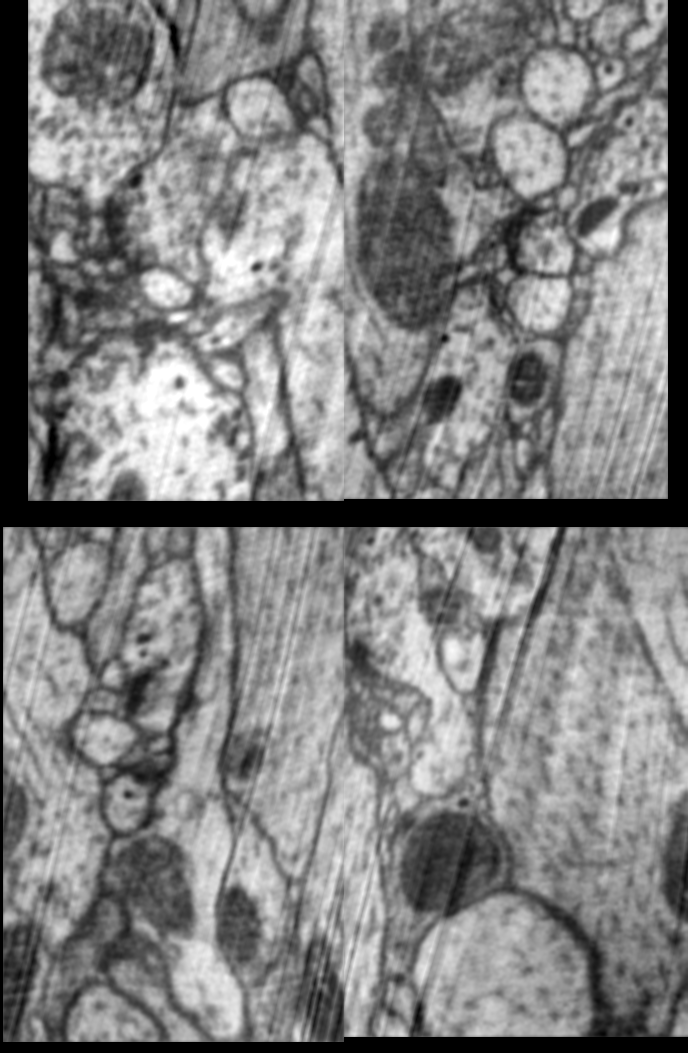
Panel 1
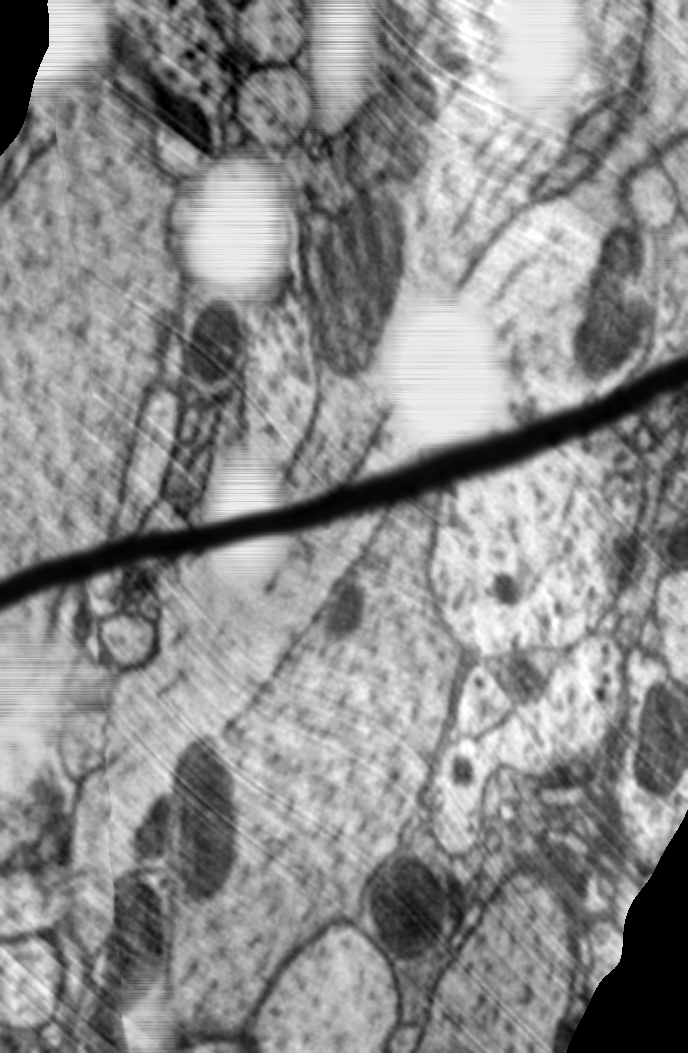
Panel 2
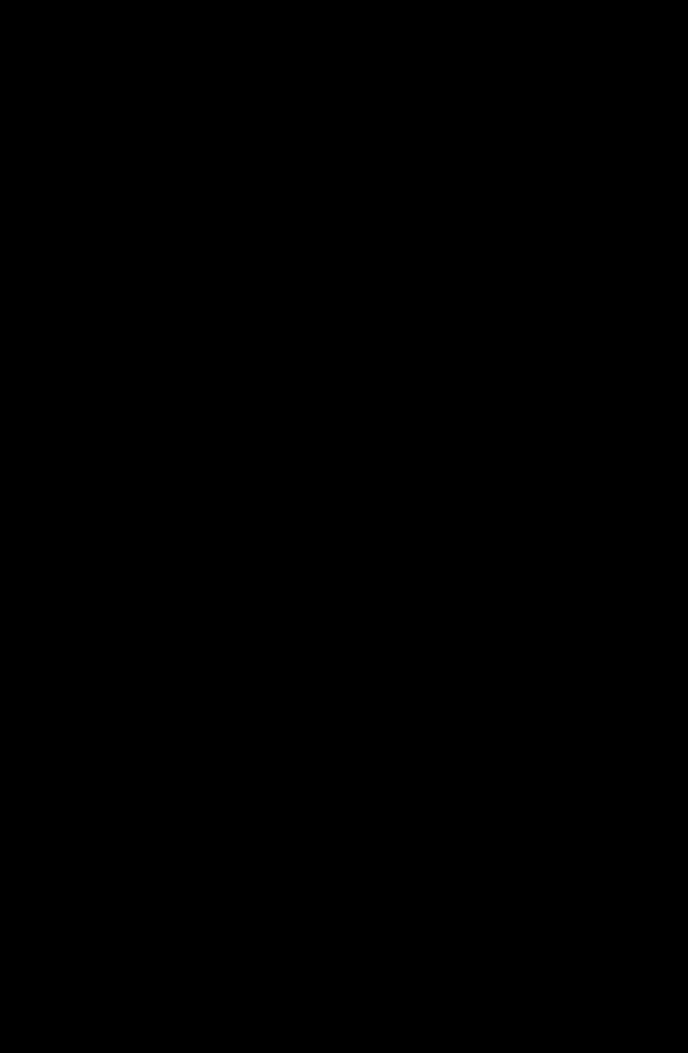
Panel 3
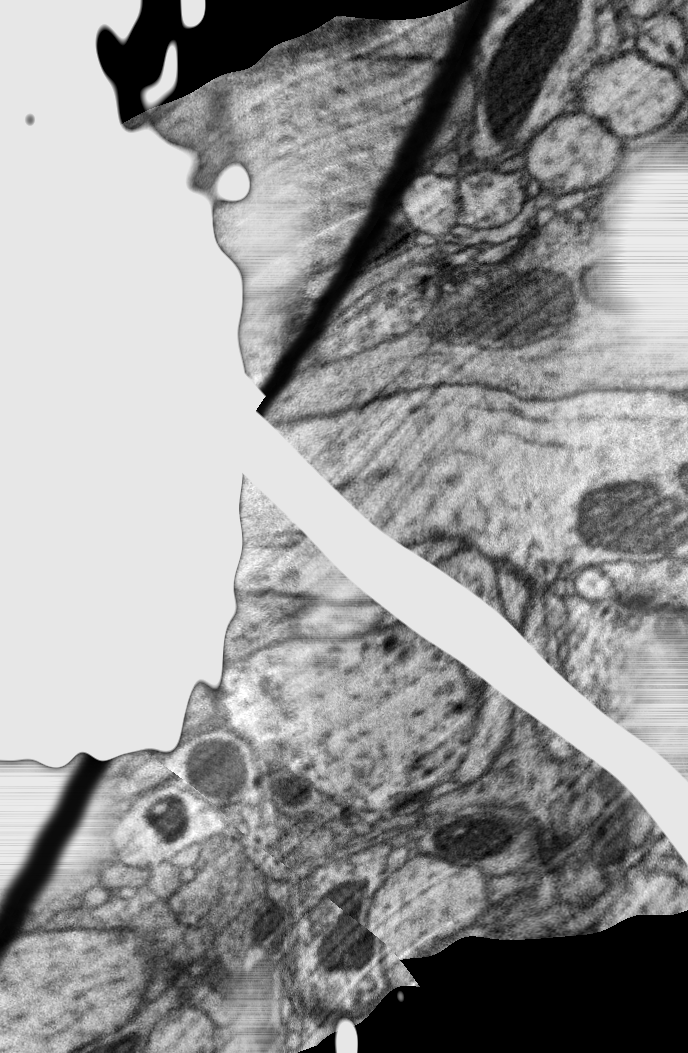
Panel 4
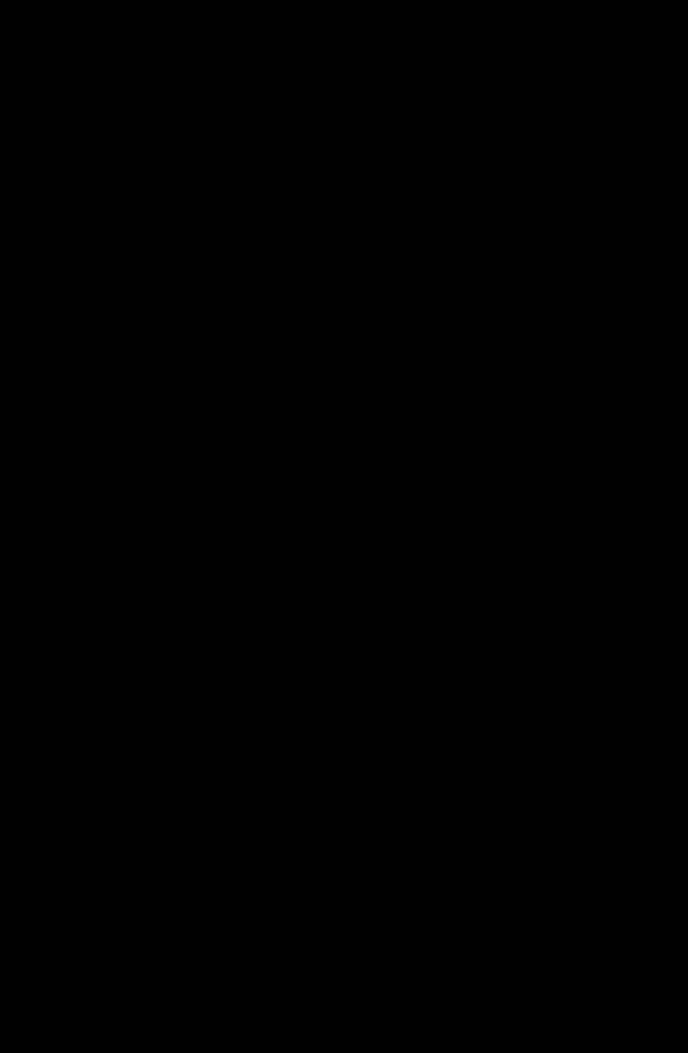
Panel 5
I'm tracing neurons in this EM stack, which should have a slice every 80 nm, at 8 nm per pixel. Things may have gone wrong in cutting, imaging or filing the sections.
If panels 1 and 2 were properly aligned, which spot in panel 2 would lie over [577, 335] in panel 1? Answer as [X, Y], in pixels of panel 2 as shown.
[176, 262]

